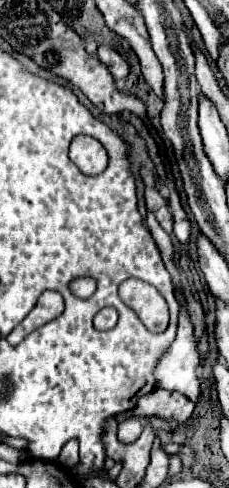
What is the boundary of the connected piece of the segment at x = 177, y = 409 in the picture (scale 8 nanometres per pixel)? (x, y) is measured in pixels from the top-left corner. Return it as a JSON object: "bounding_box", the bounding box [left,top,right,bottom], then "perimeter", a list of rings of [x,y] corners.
{"bounding_box":[133,388,195,423],"perimeter":[[[156,388],[151,393],[141,396],[138,399],[137,407],[133,409],[133,415],[135,417],[173,419],[177,423],[185,423],[191,417],[193,407],[195,405],[189,399],[185,399],[185,395]]]}

